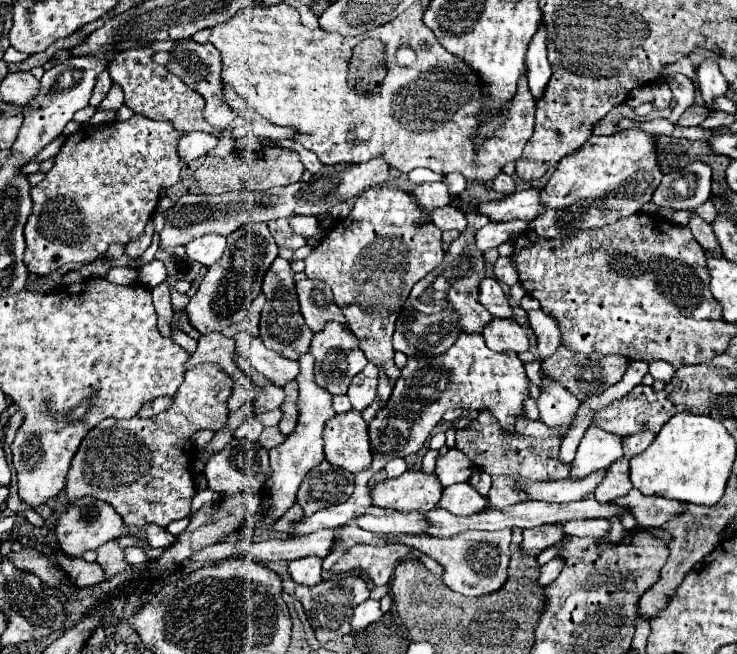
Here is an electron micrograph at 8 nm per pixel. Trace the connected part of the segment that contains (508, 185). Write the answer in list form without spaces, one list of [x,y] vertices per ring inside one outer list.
[[[500,173],[500,175],[498,175],[494,181],[492,181],[492,189],[494,189],[496,193],[510,195],[510,193],[514,193],[516,185],[514,185],[514,181],[512,181],[512,177],[510,177],[510,175],[506,175],[506,173]]]

